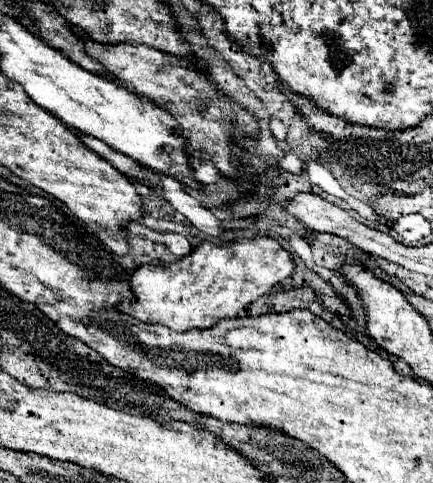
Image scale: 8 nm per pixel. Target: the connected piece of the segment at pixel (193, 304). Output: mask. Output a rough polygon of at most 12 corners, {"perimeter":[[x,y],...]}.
{"perimeter":[[269,236],[131,274],[117,308],[175,332],[237,318],[295,270]]}

